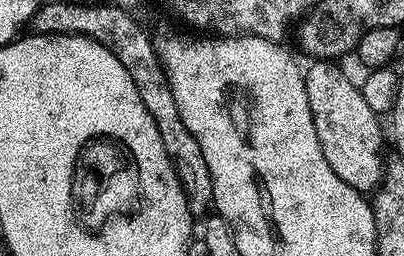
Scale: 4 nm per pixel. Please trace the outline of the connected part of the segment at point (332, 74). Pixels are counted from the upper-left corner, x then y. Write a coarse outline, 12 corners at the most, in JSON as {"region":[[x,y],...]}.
{"region":[[338,63],[303,81],[325,162],[353,190],[383,176],[383,128]]}

